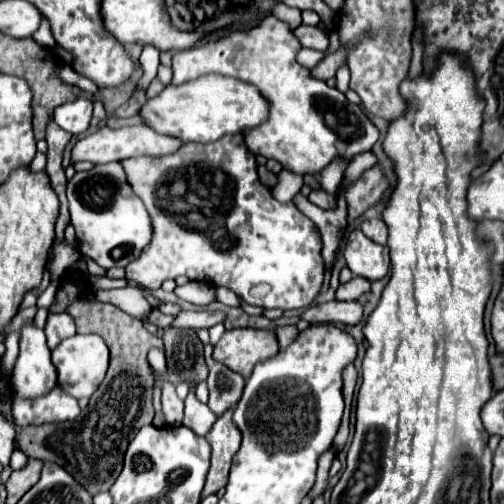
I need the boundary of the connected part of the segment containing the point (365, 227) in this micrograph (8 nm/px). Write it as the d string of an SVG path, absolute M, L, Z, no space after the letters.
M371 218L371 220L363 220L361 222L361 232L375 240L377 244L387 244L387 226L381 218Z

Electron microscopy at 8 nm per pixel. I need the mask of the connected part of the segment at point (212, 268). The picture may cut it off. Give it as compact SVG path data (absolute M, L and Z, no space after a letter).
M223 136L217 142L211 144L197 144L197 142L187 142L183 144L177 152L167 154L167 156L139 156L139 158L129 158L121 162L127 176L129 176L129 184L133 184L133 190L137 192L137 196L141 196L141 200L145 200L145 206L149 208L149 214L153 216L153 240L149 246L143 248L141 256L137 260L133 260L127 266L127 280L135 282L139 286L145 286L147 290L157 290L161 288L161 282L167 278L177 278L177 276L187 276L191 280L199 280L199 282L207 282L213 286L225 286L229 290L233 290L239 298L243 298L247 304L253 306L263 306L263 308L283 308L283 310L295 310L295 308L305 308L309 306L315 296L319 294L319 288L323 284L323 276L325 276L325 268L323 268L323 256L321 256L321 248L323 248L323 240L319 234L317 224L313 224L311 218L307 218L297 204L291 202L279 202L273 198L271 190L267 186L263 186L259 182L257 176L257 162L255 162L255 154L245 146L243 136Z

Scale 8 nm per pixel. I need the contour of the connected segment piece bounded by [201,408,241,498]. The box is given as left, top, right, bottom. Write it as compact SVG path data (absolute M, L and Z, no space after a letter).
M229 408L221 418L217 418L213 428L205 436L207 442L211 444L211 468L207 474L207 484L201 494L203 498L215 494L219 488L227 484L233 456L241 446L241 432L233 424L231 416L233 416L233 408Z

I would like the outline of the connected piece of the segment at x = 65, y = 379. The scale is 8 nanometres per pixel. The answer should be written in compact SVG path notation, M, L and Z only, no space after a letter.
M75 334L71 338L65 338L65 342L61 342L51 352L51 360L57 368L61 388L65 388L65 392L71 392L71 396L75 398L89 398L105 378L109 364L109 350L105 340L97 334Z

